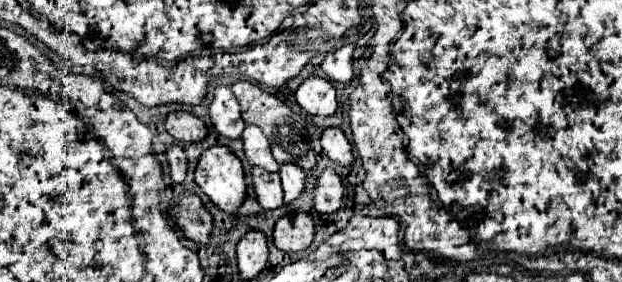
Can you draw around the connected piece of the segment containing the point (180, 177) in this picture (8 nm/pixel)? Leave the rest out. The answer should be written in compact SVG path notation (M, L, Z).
M171 146L171 148L167 150L167 160L169 160L169 168L171 168L171 178L173 178L173 182L181 184L181 182L185 180L187 168L189 168L189 162L187 162L187 156L185 156L183 148Z

